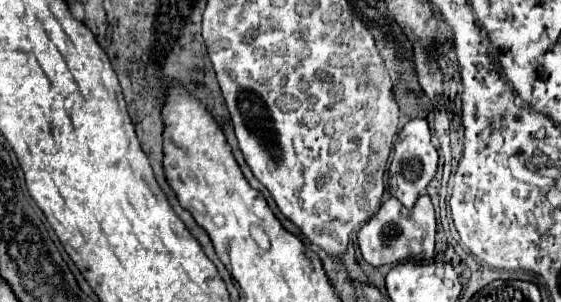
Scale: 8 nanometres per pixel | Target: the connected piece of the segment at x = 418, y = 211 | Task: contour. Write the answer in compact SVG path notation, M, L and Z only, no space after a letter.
M427 194L417 198L417 204L407 210L397 198L389 198L381 204L379 212L357 232L359 250L367 264L383 266L397 264L409 258L433 258L435 250L435 210Z

